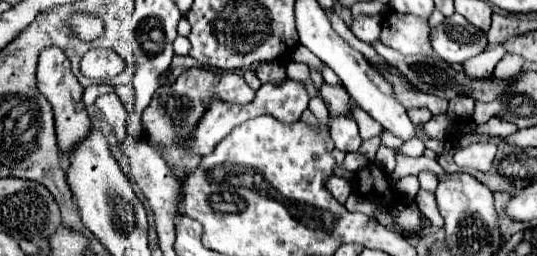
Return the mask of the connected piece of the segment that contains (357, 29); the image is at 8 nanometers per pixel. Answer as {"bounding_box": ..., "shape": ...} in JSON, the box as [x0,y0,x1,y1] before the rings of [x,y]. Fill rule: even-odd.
{"bounding_box":[351,16,381,44],"shape":[[[357,16],[351,22],[351,32],[367,44],[373,44],[379,40],[379,30],[381,30],[379,16]]]}

